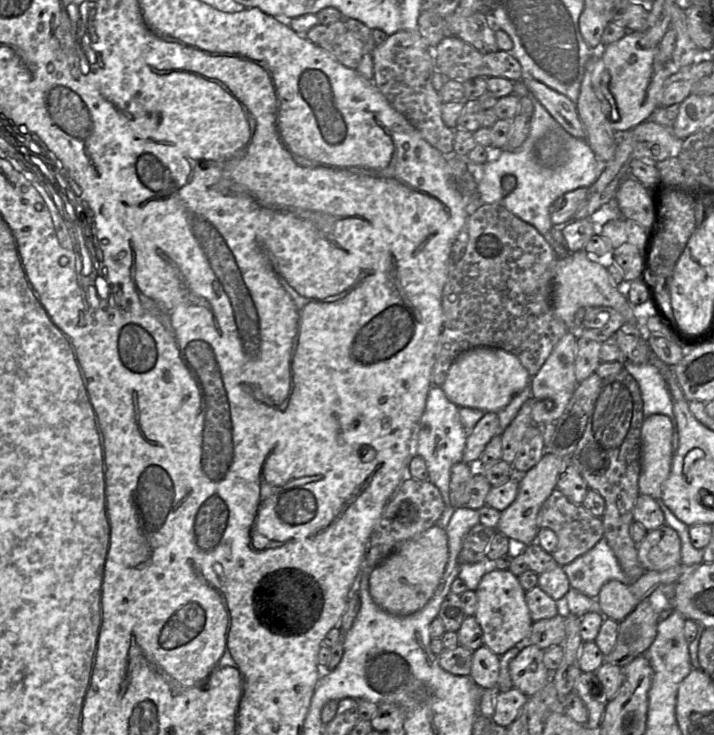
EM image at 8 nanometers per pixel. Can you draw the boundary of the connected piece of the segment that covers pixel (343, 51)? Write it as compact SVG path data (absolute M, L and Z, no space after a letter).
M344 20L312 27L305 37L326 50L338 62L366 79L373 80L372 51L353 34Z

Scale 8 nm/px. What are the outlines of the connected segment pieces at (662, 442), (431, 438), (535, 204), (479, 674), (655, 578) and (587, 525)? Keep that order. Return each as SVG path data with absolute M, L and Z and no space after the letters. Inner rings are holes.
M663 414L646 417L641 428L640 494L660 499L672 465L673 425Z
M432 386L428 392L425 410L418 424L417 435L415 454L425 460L428 481L439 489L446 506L435 525L446 529L456 510L451 506L449 499L450 472L452 466L463 459L468 431L460 420L459 407L447 398L441 386Z
M521 81L514 83L513 94L518 97L531 98L534 111L530 122L530 132L519 148L494 150L496 152L493 157L482 165L482 179L478 183L479 198L484 204L502 205L523 221L534 226L553 247L557 256L564 257L571 252L567 247L560 247L551 235L553 223L550 218L550 208L563 194L580 187L589 188L600 177L607 162L595 155L586 139L576 138L568 133ZM547 132L556 133L561 138L564 147L564 161L551 167L540 164L534 154L536 141ZM506 175L516 178L516 185L512 191L505 191L502 187L502 179Z
M482 645L473 652L469 677L482 690L495 690L499 676L500 656Z
M679 564L664 571L645 571L631 584L609 580L600 589L597 598L600 612L605 618L622 621L655 587L677 583L695 567Z
M556 488L540 508L537 524L539 528L551 529L555 533L557 545L551 554L559 566L565 566L586 554L604 537L601 518L592 515L581 504L571 503Z

